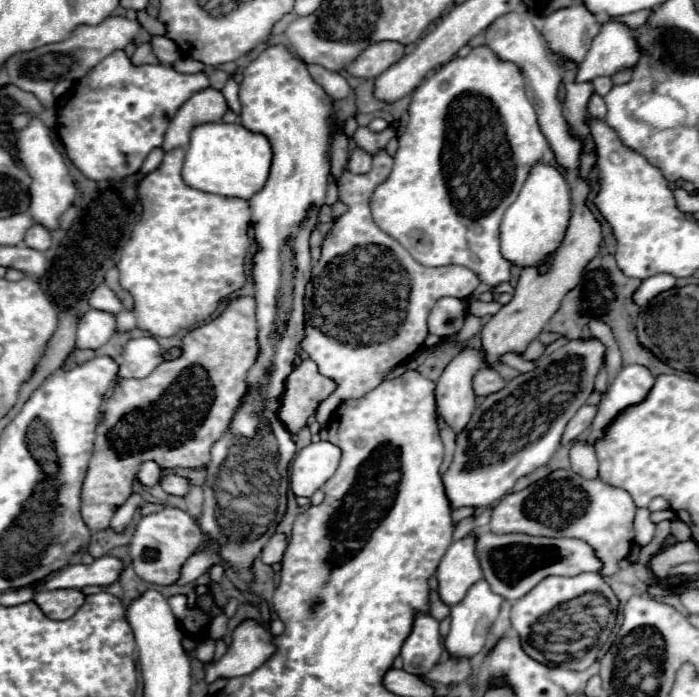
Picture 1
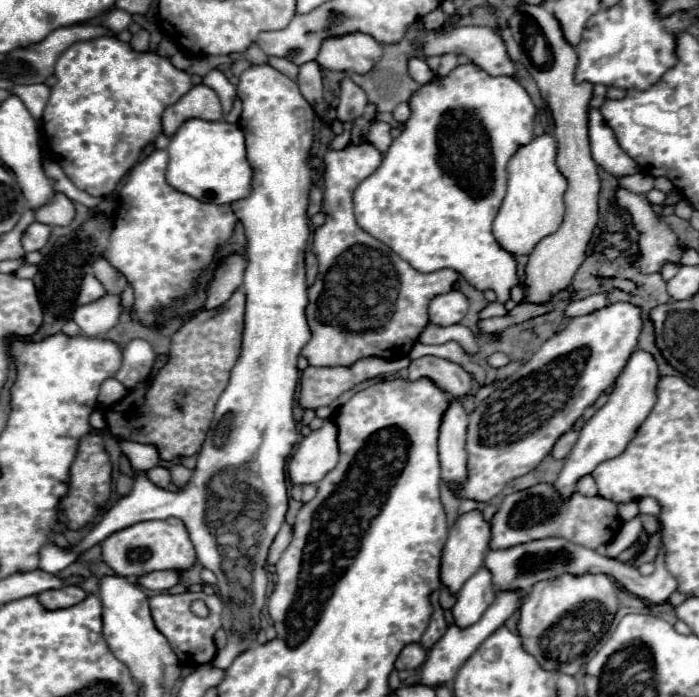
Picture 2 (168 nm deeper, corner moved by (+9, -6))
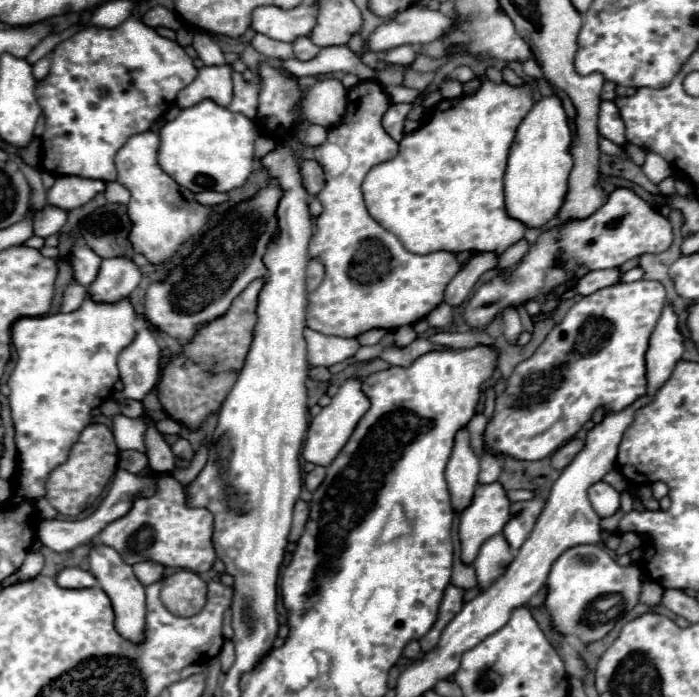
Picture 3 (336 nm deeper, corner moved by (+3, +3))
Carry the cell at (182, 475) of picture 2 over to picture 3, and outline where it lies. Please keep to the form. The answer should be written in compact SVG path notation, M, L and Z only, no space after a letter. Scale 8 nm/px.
M182 438L172 446L172 452L174 452L178 458L182 458L182 460L192 460L192 458L194 458L194 450L192 450L190 442L188 442L188 440L182 440Z

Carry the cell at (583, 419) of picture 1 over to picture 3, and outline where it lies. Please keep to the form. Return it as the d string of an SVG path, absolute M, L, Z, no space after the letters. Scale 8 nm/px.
M578 438L568 440L568 444L564 444L562 448L558 448L558 450L554 452L554 456L552 456L552 466L554 466L556 470L562 470L562 468L568 466L570 460L582 450L582 446L584 446L584 442L578 440Z

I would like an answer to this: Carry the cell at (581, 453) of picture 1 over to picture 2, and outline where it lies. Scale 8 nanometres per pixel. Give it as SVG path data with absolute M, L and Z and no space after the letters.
M590 475L584 477L584 479L580 479L580 483L578 483L578 493L580 493L580 495L586 495L586 497L594 497L594 495L598 495L596 483L594 483L594 479L592 479Z

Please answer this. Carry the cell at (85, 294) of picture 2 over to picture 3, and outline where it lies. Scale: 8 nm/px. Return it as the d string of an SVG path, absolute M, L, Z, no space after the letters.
M76 246L72 250L72 268L74 268L74 278L82 286L90 286L94 278L98 276L98 266L102 264L102 258L94 254L86 246Z

